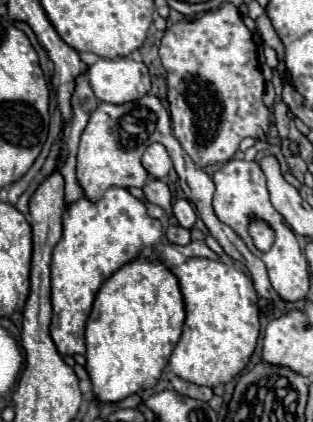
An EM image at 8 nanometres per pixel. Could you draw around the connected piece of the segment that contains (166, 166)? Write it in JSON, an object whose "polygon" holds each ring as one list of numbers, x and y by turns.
{"polygon":[[152,143,152,145,144,151,144,155,142,155,142,165,144,165,144,169,146,169,152,177,156,177,156,179,166,177,168,171,172,169,172,161,170,161,170,157,168,157,168,151,166,151,166,147,160,145,160,143]]}

